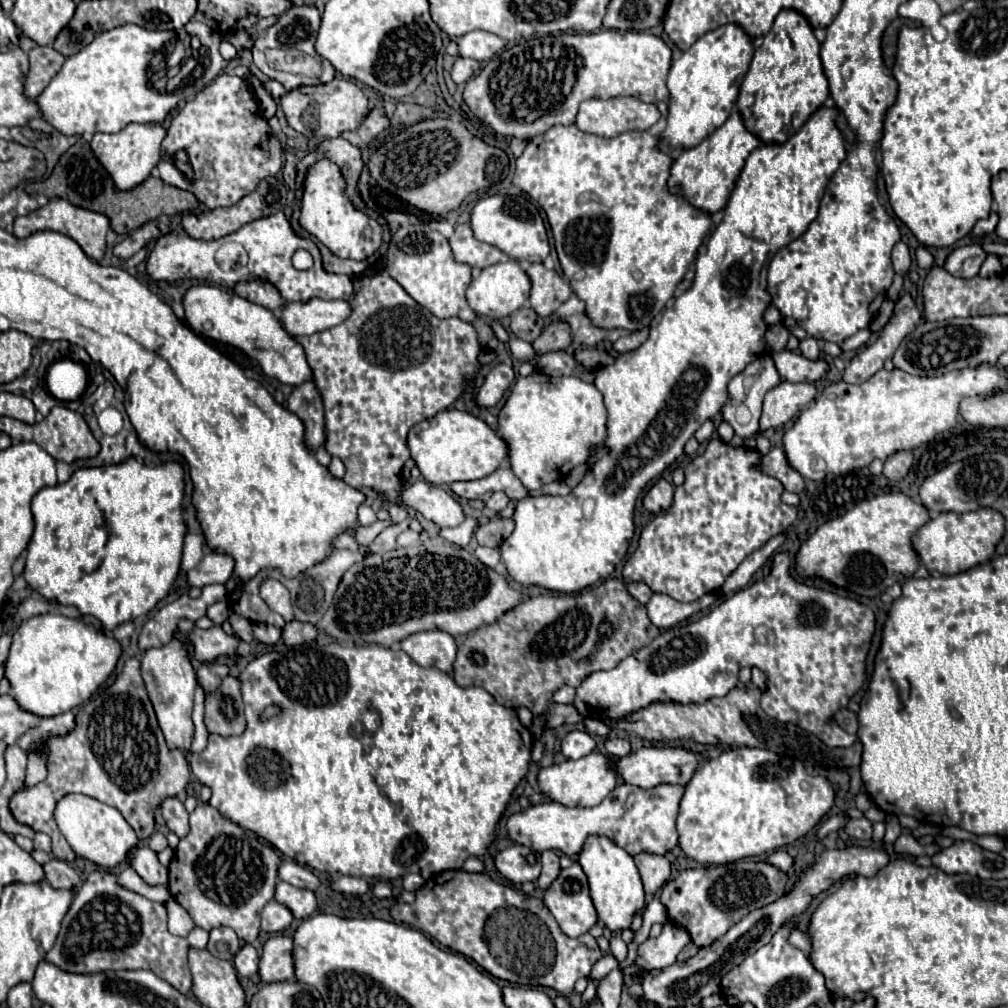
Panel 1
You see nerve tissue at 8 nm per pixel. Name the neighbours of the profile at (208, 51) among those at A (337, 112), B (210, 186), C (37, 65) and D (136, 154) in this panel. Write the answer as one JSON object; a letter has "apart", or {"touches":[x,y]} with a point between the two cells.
{"A":"apart","B":{"touches":[202,88]},"C":{"touches":[51,79]},"D":{"touches":[127,125]}}

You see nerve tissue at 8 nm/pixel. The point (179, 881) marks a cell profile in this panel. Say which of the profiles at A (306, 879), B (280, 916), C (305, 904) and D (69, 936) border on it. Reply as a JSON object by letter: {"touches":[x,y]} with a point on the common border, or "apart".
{"A":{"touches":[277,868]},"B":{"touches":[260,912]},"C":{"touches":[274,888]},"D":{"touches":[201,928]}}

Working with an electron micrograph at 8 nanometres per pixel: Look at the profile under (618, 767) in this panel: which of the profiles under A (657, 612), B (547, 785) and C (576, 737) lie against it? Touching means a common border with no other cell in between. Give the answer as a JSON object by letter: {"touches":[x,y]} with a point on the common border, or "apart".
{"A":"apart","B":{"touches":[610,768]},"C":"apart"}

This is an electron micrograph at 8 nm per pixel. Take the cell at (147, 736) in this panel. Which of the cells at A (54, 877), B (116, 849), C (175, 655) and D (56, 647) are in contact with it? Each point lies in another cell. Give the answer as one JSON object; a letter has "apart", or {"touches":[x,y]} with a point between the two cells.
{"A":{"touches":[63,860]},"B":{"touches":[97,800]},"C":{"touches":[155,713]},"D":{"touches":[86,700]}}

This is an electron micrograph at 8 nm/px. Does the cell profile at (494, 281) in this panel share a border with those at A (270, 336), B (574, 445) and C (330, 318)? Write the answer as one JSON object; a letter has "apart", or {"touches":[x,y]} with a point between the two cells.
{"A":"apart","B":"apart","C":"apart"}

